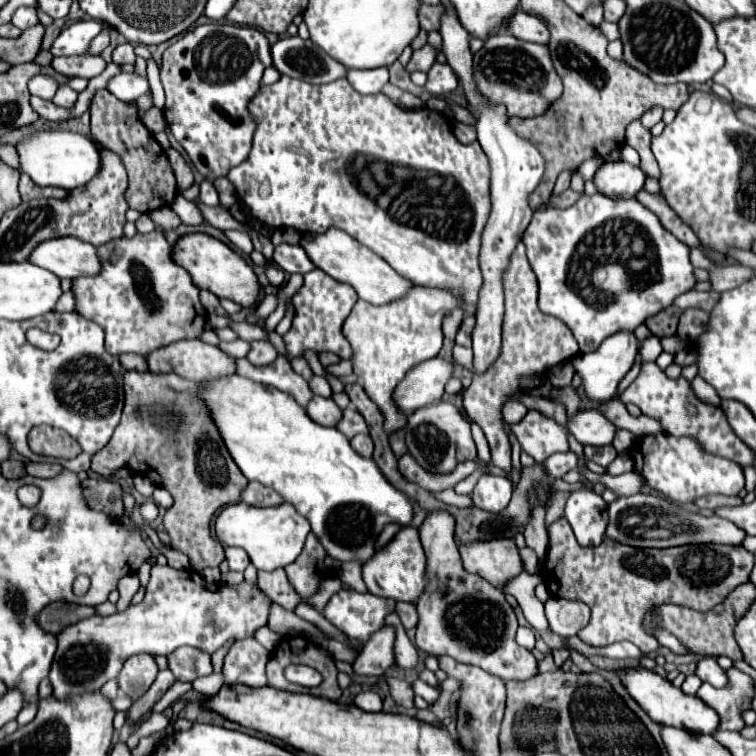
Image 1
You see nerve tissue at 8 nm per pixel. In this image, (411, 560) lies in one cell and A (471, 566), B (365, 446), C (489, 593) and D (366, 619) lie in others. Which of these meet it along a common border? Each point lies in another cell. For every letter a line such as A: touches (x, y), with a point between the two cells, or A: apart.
A: apart
B: apart
C: touches (426, 565)
D: touches (381, 596)

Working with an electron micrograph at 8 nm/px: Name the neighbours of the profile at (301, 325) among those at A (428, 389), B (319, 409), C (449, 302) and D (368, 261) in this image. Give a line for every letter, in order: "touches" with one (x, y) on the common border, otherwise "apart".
A: apart
B: apart
C: touches (342, 332)
D: touches (339, 281)

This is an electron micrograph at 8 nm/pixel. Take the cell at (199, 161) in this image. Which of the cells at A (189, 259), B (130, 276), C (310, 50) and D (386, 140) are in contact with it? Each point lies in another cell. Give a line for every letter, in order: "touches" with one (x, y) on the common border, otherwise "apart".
A: apart
B: apart
C: touches (270, 55)
D: touches (252, 136)

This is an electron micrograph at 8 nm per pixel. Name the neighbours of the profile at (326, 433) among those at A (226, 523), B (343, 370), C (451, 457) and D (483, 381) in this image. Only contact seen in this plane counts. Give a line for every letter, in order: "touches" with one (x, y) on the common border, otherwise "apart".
A: touches (301, 514)
B: apart
C: apart
D: apart

